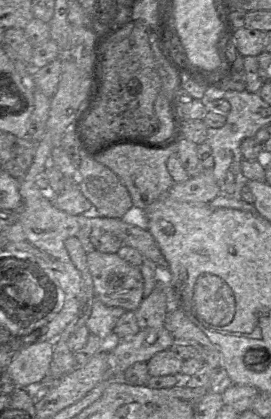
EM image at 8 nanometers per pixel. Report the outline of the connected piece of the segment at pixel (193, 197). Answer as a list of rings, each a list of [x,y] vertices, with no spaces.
[[[205,169],[185,182],[175,183],[167,193],[171,199],[186,203],[210,203],[218,195],[220,189],[212,170]]]

